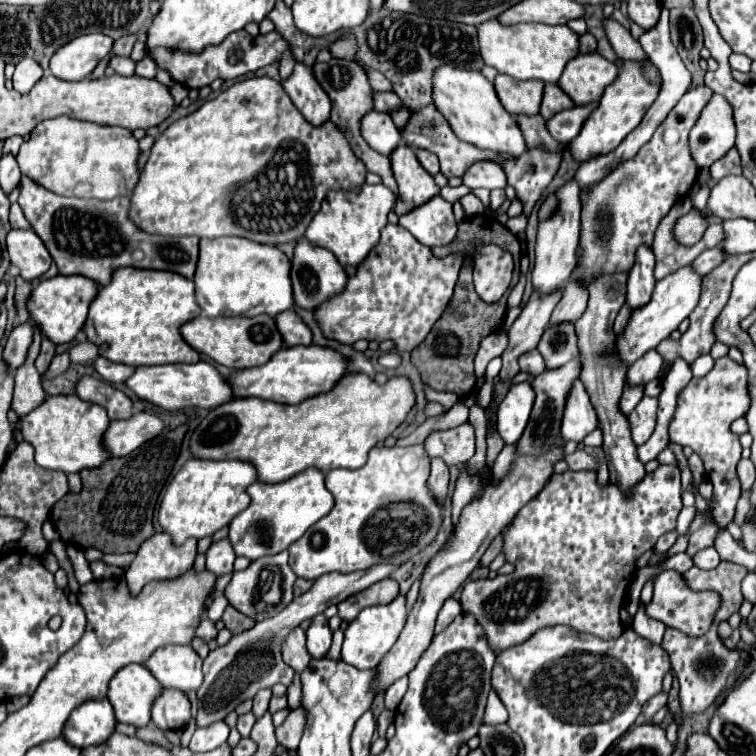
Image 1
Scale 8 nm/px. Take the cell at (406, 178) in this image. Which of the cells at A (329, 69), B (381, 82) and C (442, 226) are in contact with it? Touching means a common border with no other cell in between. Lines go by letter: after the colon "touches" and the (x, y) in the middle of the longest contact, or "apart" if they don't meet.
A: touches (393, 176)
B: apart
C: touches (419, 205)

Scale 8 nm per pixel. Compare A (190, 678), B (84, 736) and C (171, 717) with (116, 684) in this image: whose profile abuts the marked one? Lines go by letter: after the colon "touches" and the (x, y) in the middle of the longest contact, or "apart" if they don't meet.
A: touches (153, 676)
B: touches (112, 709)
C: touches (153, 703)

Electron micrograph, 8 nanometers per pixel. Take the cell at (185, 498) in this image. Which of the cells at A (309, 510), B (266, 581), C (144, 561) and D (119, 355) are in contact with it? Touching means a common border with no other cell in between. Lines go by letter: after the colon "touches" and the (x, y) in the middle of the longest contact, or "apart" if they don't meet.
A: touches (248, 504)
B: apart
C: touches (181, 543)
D: apart

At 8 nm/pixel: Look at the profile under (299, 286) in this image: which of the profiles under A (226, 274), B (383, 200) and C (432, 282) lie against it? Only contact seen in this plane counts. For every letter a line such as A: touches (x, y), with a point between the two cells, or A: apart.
A: touches (291, 282)
B: touches (326, 249)
C: touches (334, 296)

